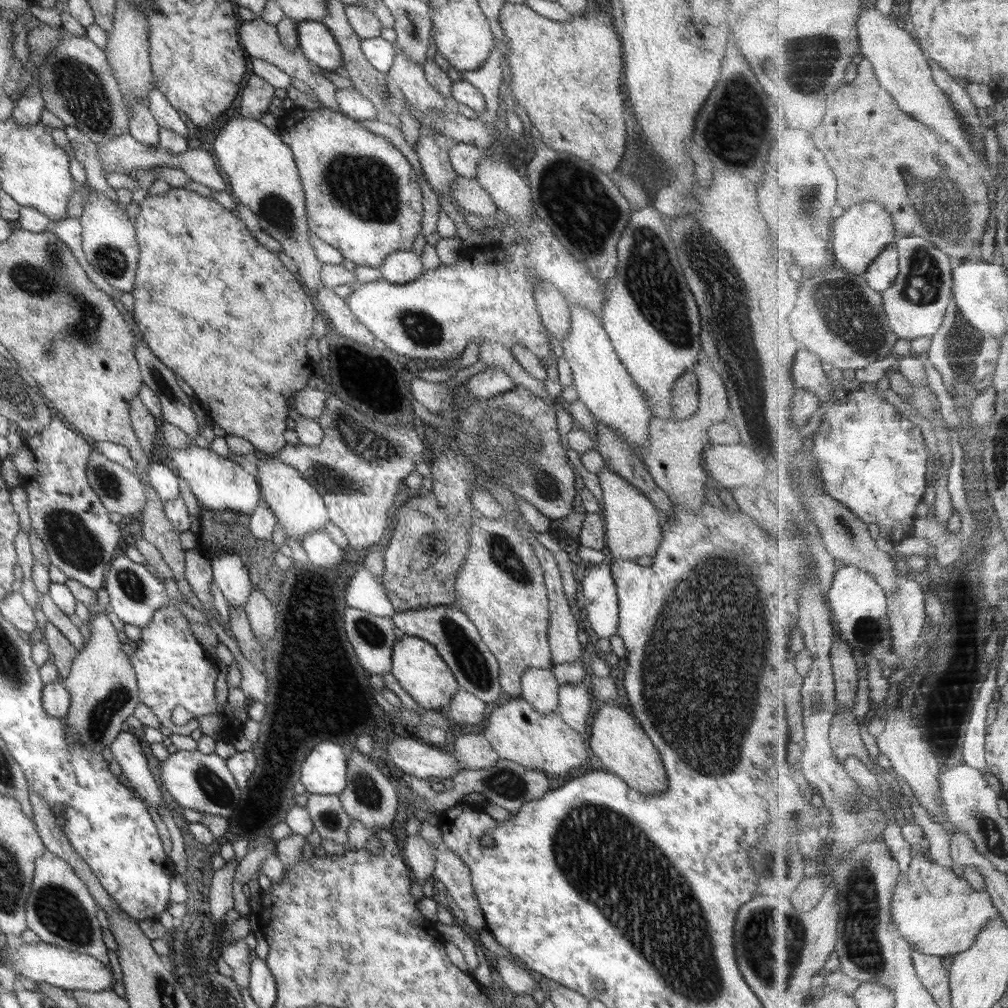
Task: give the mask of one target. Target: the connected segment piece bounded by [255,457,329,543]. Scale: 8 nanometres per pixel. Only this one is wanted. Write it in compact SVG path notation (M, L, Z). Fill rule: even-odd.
M265 457L257 461L255 465L258 470L256 482L261 496L264 497L264 502L275 516L286 537L291 537L301 543L305 534L325 528L325 524L329 522L325 504L321 496L309 486L309 482L305 481L298 470L284 462L279 462L276 457Z

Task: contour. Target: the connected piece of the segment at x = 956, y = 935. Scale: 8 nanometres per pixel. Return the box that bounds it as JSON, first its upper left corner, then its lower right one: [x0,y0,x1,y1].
[892,852,1001,957]

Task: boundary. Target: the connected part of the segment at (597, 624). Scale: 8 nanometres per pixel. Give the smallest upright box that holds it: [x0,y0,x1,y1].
[580,564,618,640]

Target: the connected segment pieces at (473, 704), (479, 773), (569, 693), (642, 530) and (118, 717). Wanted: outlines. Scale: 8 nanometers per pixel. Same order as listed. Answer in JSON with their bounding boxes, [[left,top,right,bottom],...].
[[446,688,485,725],[394,759,549,814],[556,683,589,733],[596,466,663,560],[62,611,139,754]]

